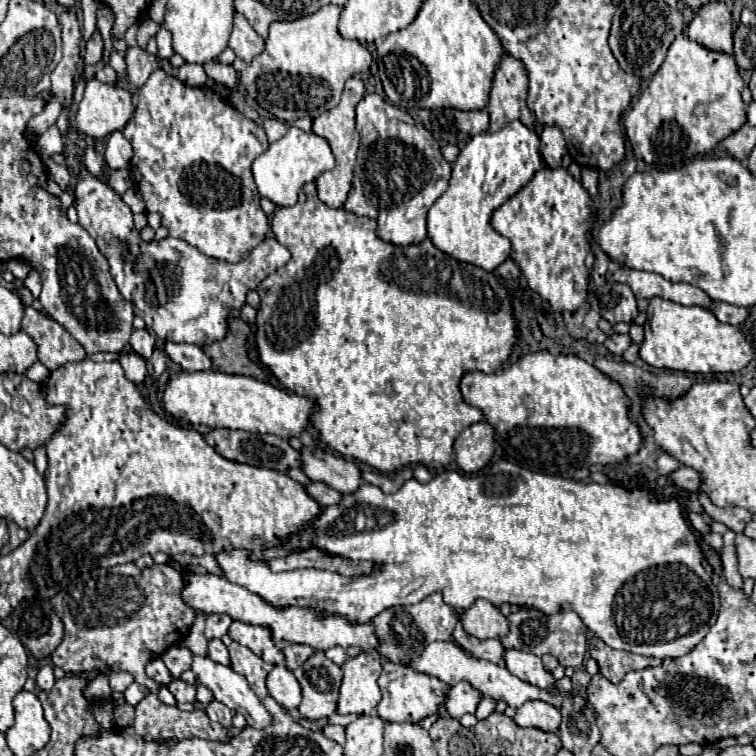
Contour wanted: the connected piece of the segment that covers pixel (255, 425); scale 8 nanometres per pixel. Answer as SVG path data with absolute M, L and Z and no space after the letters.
M180 371L172 373L164 389L164 411L174 419L186 419L190 425L208 425L208 427L226 427L226 429L244 429L250 433L272 433L278 437L298 437L300 431L310 421L314 403L296 393L282 391L270 383L258 381L246 375L226 375L218 371Z

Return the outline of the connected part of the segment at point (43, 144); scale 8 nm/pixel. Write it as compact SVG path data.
M56 125L48 127L48 131L38 137L36 151L38 151L40 157L50 157L54 153L60 153L62 149L64 149L64 143L62 143L62 135L60 135Z

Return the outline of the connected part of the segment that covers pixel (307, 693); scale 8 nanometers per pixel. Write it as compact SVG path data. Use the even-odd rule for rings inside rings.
M318 651L300 665L294 675L302 685L302 703L298 711L304 719L318 721L336 713L338 689L342 681L342 669L336 663L328 661L324 653Z

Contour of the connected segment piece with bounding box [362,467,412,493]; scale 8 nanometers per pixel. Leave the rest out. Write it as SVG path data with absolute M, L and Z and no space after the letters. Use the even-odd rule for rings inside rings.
M404 467L404 469L390 473L390 475L382 475L376 471L362 471L362 481L380 487L384 493L396 493L408 479L412 479L410 467Z

